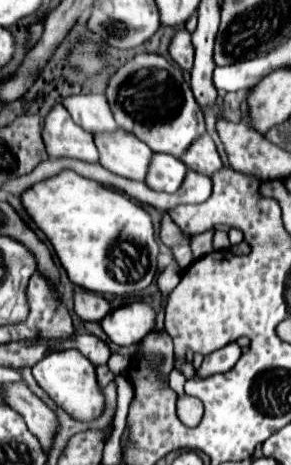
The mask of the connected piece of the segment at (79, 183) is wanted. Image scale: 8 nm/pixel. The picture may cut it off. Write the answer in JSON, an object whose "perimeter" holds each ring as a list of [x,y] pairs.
{"perimeter":[[[64,169],[56,177],[26,189],[20,201],[36,227],[52,243],[72,283],[102,295],[126,295],[142,291],[152,283],[158,241],[150,215],[134,199]]]}

